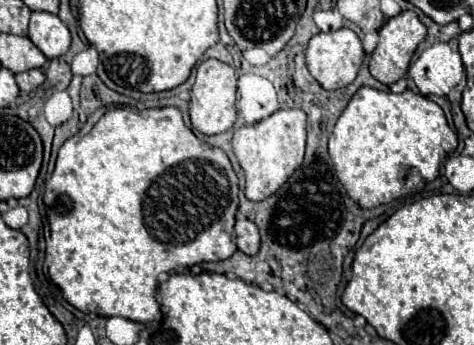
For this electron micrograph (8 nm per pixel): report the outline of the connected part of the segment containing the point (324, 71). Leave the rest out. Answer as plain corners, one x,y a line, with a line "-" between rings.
338,29
338,31
328,31
328,33
316,33
310,39
308,49
306,49
308,71
326,91
342,89
342,87
350,85
356,79
362,61
364,61
364,49
362,49
362,43
360,43
358,35
352,29

